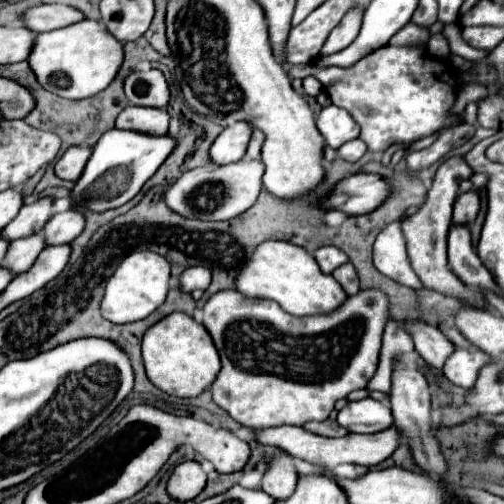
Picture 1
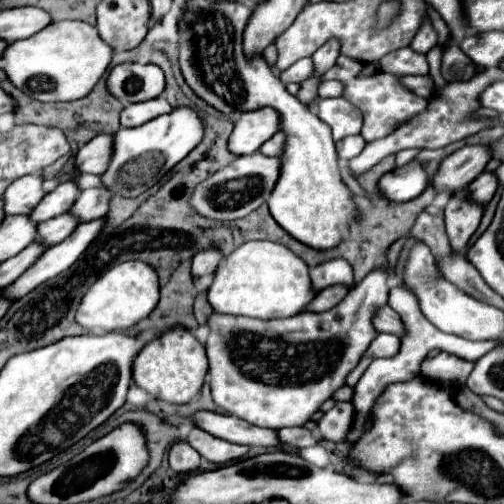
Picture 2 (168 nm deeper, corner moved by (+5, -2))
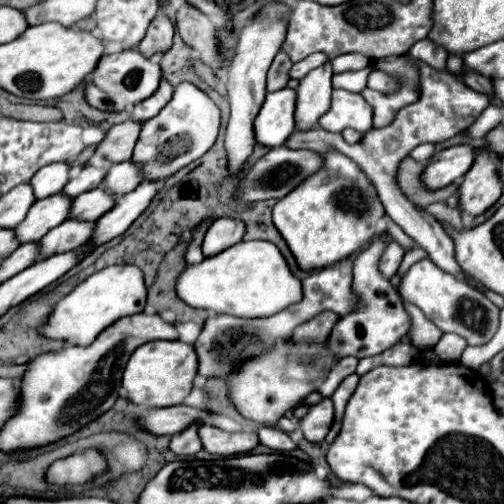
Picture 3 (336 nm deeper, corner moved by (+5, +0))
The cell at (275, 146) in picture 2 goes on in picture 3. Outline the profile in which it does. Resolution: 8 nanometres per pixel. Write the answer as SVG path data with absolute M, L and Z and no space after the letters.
M412 59L412 65L416 65L418 73L420 73L420 85L422 85L422 93L420 99L404 109L398 111L396 119L384 127L384 129L370 129L360 143L356 145L348 145L342 135L338 133L328 133L324 129L320 129L320 125L300 133L300 129L294 129L292 135L286 139L286 147L288 149L308 149L308 151L316 151L316 153L326 153L328 149L336 149L342 155L346 155L348 159L356 161L356 165L360 165L360 169L364 169L364 175L368 177L368 181L372 181L386 213L392 217L394 223L398 223L406 235L410 235L426 253L428 257L444 271L448 271L450 275L454 275L456 279L462 279L468 283L464 271L460 269L460 265L456 265L456 253L454 253L454 241L450 239L450 235L442 229L442 225L428 215L424 209L412 205L402 191L396 185L396 169L398 163L420 144L424 143L444 143L448 139L452 139L454 135L466 131L478 117L480 113L490 105L488 95L486 93L476 93L474 89L466 87L456 75L448 73L448 69L434 69L430 65L426 65L420 59Z

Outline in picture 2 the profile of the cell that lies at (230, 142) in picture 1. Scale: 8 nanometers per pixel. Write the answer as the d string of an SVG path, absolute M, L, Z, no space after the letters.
M272 107L244 111L230 135L230 151L236 155L256 153L276 131L280 131L280 113Z

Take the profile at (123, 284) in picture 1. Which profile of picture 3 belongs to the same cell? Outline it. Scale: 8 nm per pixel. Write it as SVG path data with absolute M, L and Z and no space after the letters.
M112 265L82 281L64 299L58 301L48 323L40 329L42 335L52 339L64 339L74 345L90 345L106 327L110 327L120 317L142 313L146 305L148 287L144 285L144 275L134 265Z

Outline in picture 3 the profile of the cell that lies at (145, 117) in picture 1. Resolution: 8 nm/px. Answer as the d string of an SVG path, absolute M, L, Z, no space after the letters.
M162 79L158 91L152 97L148 97L148 99L144 99L144 101L140 101L140 103L134 105L132 121L142 121L144 123L144 121L156 117L156 113L160 113L160 109L172 99L172 93L174 93L172 85Z

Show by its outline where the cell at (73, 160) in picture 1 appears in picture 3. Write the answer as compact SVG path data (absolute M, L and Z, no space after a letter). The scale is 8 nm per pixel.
M124 121L120 125L114 125L106 133L106 137L98 143L96 153L106 157L110 163L128 161L132 157L132 149L136 145L140 127L142 127L142 123L138 123L138 121Z

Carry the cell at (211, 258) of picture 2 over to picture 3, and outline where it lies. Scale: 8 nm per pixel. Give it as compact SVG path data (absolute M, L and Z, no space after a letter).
M216 219L210 227L208 233L204 235L202 241L202 253L204 257L216 255L234 243L238 243L244 235L244 223L236 219Z

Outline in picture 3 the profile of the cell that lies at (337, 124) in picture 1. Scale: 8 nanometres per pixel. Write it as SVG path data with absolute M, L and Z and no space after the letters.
M334 89L332 105L318 123L322 129L332 133L342 133L348 127L366 133L372 129L372 107L362 99L360 93Z

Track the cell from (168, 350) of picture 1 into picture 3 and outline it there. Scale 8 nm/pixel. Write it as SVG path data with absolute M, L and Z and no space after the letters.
M152 341L142 345L132 353L124 377L122 387L128 391L126 397L136 405L152 405L152 407L170 407L180 405L184 397L192 391L196 379L196 351L190 343L182 341Z

